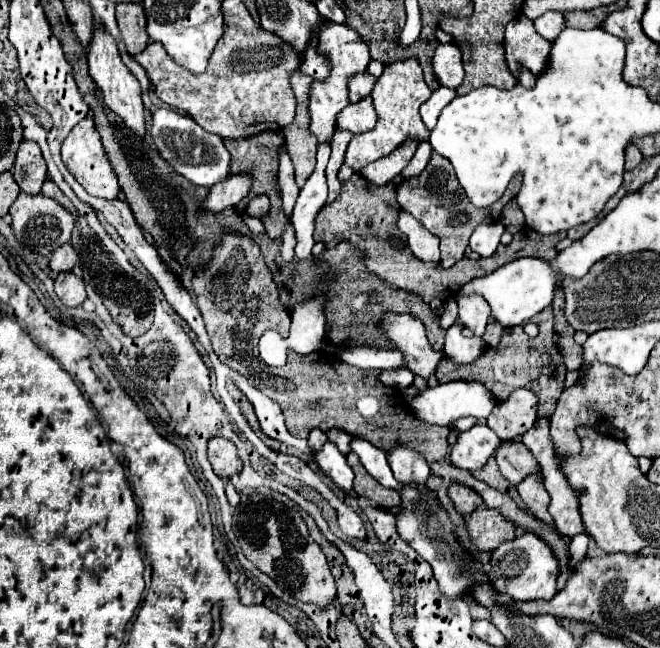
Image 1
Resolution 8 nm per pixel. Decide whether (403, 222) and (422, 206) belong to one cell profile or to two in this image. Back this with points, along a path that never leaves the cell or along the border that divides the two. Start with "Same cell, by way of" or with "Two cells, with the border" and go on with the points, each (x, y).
Two cells, with the border (401, 210), (410, 213), (412, 217), (421, 221), (422, 225), (427, 227), (430, 233), (440, 238), (439, 248), (441, 257), (439, 264)

